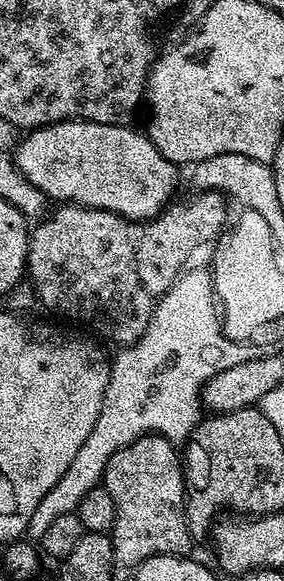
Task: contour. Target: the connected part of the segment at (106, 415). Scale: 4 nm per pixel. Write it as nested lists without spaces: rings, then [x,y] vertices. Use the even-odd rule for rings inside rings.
[[[183,271],[182,275],[174,281],[174,285],[162,295],[157,306],[154,307],[152,318],[144,330],[144,334],[138,341],[129,346],[123,347],[118,357],[113,357],[108,368],[106,377],[106,393],[104,402],[98,410],[98,421],[96,426],[90,428],[88,438],[76,450],[76,458],[64,470],[64,474],[58,477],[58,481],[50,486],[48,494],[40,498],[40,506],[29,513],[30,536],[34,542],[41,541],[44,530],[60,514],[77,512],[81,499],[89,491],[102,484],[102,475],[108,466],[108,458],[116,454],[124,446],[136,442],[141,436],[162,436],[165,440],[175,442],[186,442],[190,439],[190,433],[200,423],[200,417],[204,412],[204,405],[200,399],[202,388],[207,380],[211,380],[220,370],[228,370],[228,366],[236,366],[246,360],[246,353],[240,352],[236,347],[233,349],[227,345],[219,332],[219,319],[217,317],[219,304],[214,295],[214,277],[209,271],[190,272]]]

